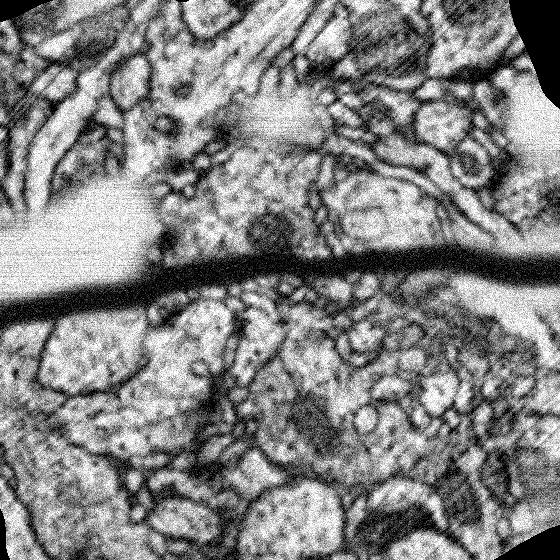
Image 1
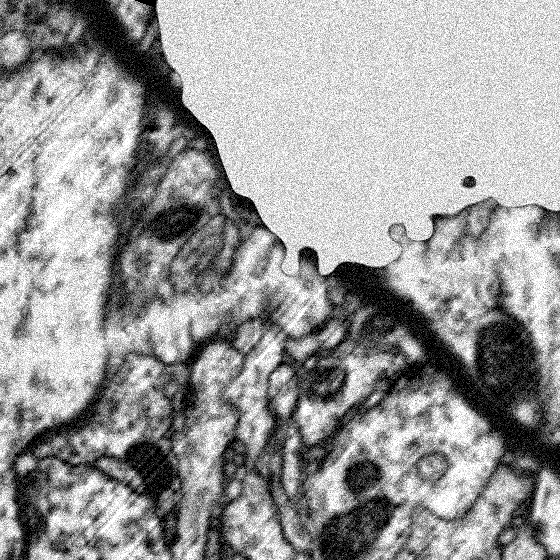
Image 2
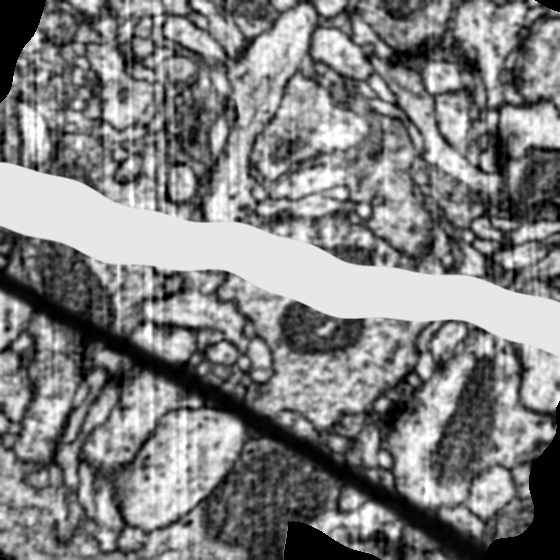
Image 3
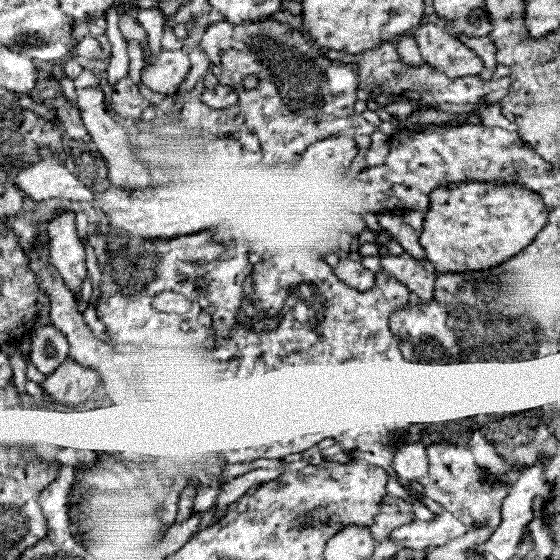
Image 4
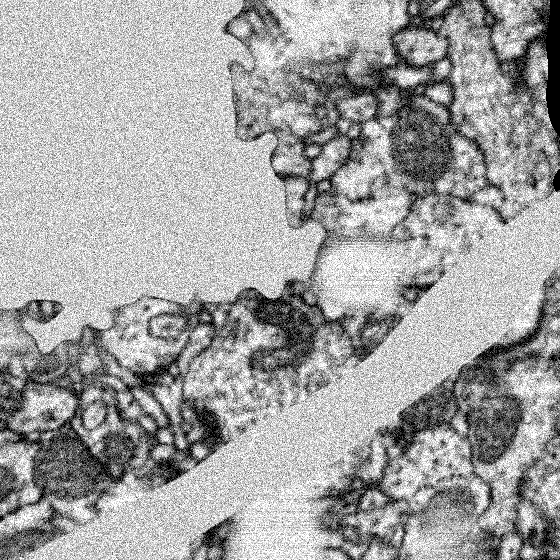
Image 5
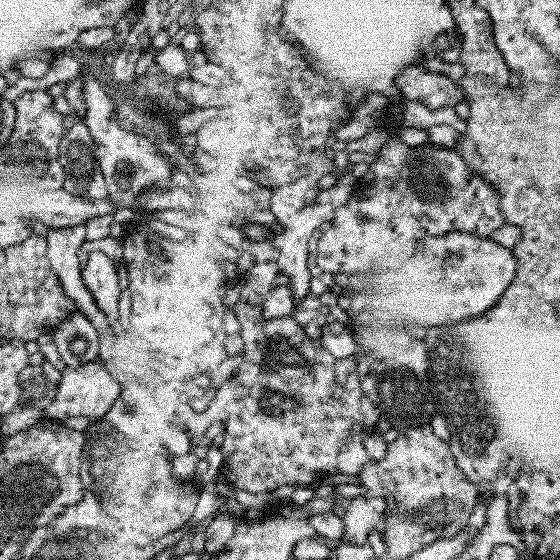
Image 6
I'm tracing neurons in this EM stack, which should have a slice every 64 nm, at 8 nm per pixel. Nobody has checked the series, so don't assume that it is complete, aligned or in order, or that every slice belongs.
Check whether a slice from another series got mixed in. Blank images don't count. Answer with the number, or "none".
2

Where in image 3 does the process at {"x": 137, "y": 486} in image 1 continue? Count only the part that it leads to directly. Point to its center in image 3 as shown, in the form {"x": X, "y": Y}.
{"x": 67, "y": 455}

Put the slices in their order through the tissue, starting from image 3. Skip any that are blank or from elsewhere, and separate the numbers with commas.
3, 4, 1, 6, 5

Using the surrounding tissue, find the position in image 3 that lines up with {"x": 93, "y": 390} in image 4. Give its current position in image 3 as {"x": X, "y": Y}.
{"x": 463, "y": 137}

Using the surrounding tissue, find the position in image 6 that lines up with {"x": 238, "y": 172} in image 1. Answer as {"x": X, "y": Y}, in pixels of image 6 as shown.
{"x": 280, "y": 463}

